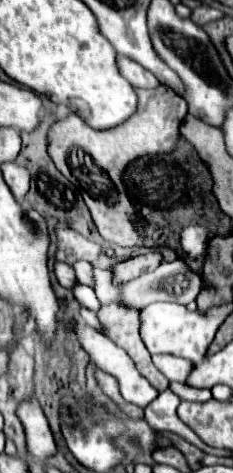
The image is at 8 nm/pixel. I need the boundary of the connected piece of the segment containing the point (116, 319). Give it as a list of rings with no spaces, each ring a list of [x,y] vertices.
[[[116,304],[102,306],[100,312],[98,312],[98,317],[94,314],[94,322],[92,322],[92,324],[82,318],[82,310],[88,309],[81,307],[80,316],[82,321],[98,331],[102,330],[102,325],[98,318],[102,320],[102,324],[106,326],[104,334],[106,334],[114,344],[118,344],[120,348],[124,348],[124,350],[130,354],[130,358],[136,362],[136,368],[140,370],[140,374],[142,374],[156,390],[164,390],[164,388],[168,386],[166,376],[152,364],[150,352],[144,348],[144,342],[142,342],[142,338],[140,338],[140,320],[138,320],[138,312],[136,312],[136,310],[128,310],[128,308],[116,306]]]

